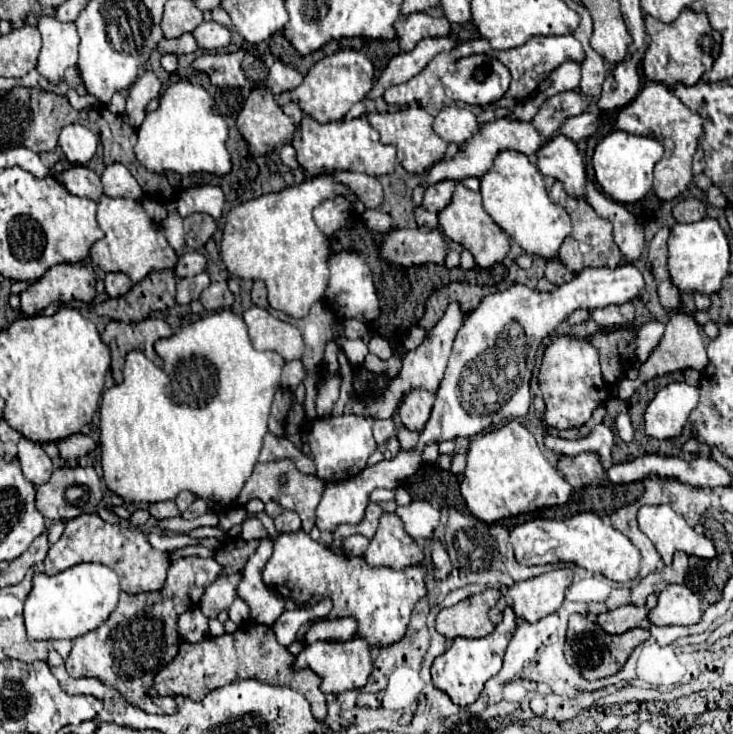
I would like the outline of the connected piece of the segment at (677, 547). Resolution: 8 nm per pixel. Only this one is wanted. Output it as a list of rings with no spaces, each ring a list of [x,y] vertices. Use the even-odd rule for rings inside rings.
[[[645,505],[639,509],[639,529],[653,541],[665,565],[671,565],[675,551],[695,555],[701,559],[713,559],[715,547],[705,535],[699,535],[685,523],[669,505]]]

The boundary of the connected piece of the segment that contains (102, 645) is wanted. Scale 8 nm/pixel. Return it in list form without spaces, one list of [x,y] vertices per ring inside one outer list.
[[[185,557],[169,567],[163,589],[139,595],[121,593],[119,605],[103,625],[73,639],[73,649],[65,661],[67,673],[73,679],[95,677],[103,685],[115,687],[127,703],[145,713],[173,715],[177,709],[173,697],[149,697],[147,691],[153,685],[155,675],[177,655],[179,633],[175,623],[179,613],[199,603],[203,591],[219,577],[219,573],[221,565],[215,559]]]

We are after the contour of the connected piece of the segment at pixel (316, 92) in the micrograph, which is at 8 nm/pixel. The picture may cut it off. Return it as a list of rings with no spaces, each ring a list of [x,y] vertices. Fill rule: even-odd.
[[[341,49],[329,57],[323,57],[317,61],[309,73],[303,77],[303,83],[293,89],[285,91],[279,95],[279,105],[285,105],[289,101],[297,103],[303,113],[311,115],[319,123],[329,123],[329,121],[339,121],[345,117],[345,113],[351,109],[351,105],[359,103],[365,99],[365,95],[371,91],[373,83],[373,65],[371,61],[361,53],[353,49]]]

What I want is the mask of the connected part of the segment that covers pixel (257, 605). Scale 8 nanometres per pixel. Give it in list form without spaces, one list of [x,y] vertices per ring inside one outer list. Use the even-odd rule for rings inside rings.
[[[261,539],[261,545],[247,561],[241,571],[241,583],[237,597],[249,605],[249,617],[261,625],[273,625],[285,611],[285,601],[279,593],[271,590],[262,580],[261,570],[273,553],[273,541]]]

